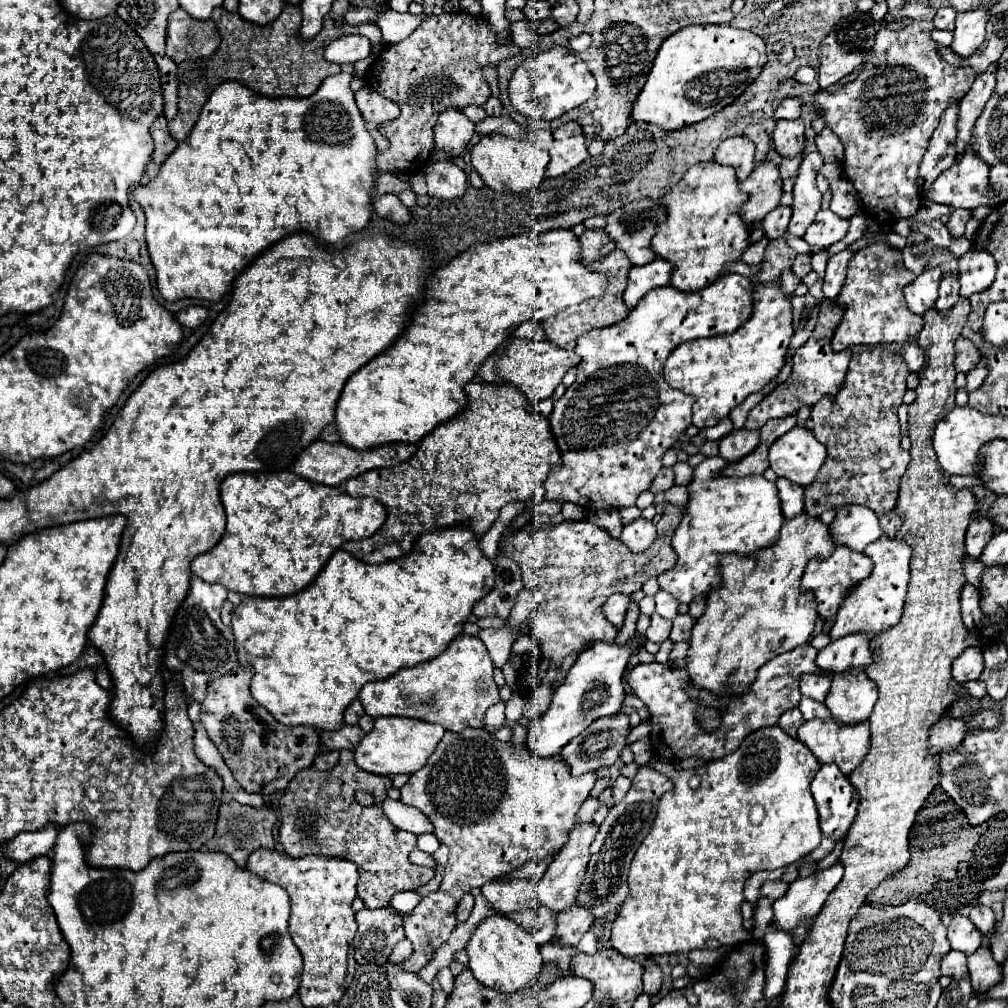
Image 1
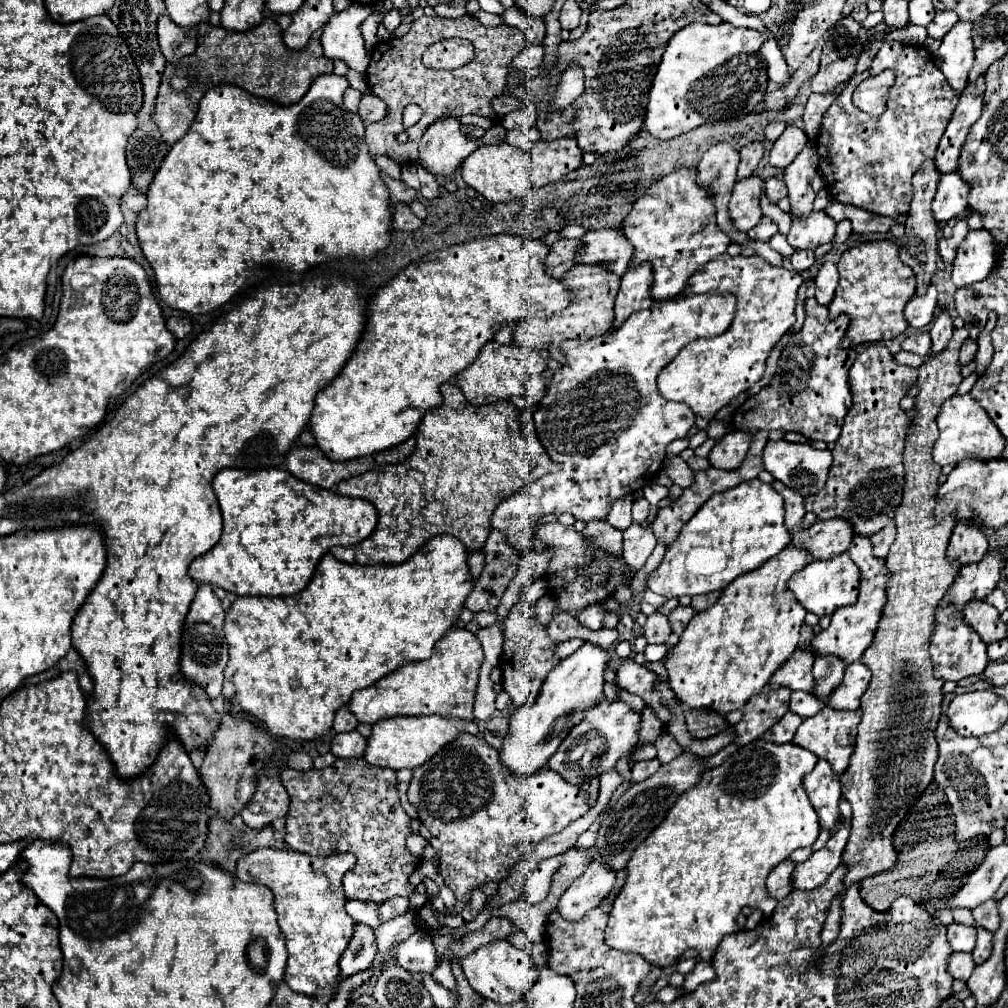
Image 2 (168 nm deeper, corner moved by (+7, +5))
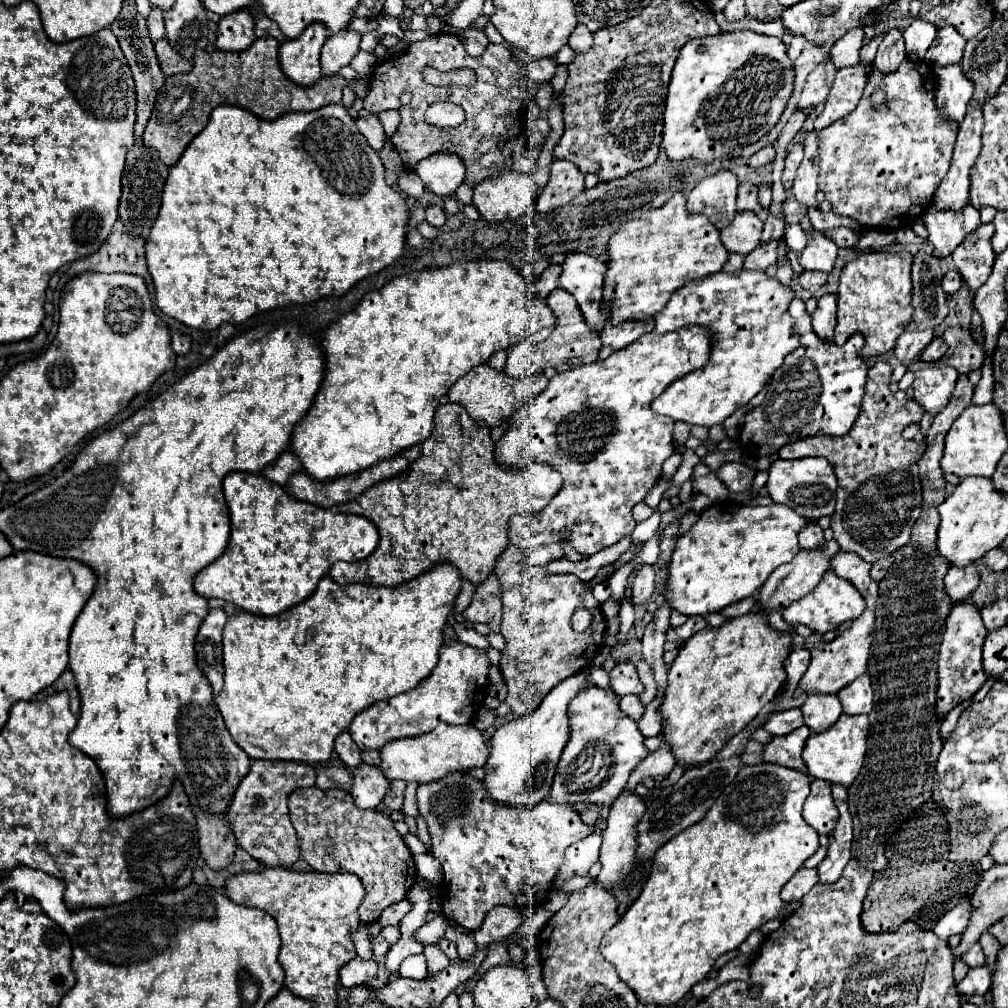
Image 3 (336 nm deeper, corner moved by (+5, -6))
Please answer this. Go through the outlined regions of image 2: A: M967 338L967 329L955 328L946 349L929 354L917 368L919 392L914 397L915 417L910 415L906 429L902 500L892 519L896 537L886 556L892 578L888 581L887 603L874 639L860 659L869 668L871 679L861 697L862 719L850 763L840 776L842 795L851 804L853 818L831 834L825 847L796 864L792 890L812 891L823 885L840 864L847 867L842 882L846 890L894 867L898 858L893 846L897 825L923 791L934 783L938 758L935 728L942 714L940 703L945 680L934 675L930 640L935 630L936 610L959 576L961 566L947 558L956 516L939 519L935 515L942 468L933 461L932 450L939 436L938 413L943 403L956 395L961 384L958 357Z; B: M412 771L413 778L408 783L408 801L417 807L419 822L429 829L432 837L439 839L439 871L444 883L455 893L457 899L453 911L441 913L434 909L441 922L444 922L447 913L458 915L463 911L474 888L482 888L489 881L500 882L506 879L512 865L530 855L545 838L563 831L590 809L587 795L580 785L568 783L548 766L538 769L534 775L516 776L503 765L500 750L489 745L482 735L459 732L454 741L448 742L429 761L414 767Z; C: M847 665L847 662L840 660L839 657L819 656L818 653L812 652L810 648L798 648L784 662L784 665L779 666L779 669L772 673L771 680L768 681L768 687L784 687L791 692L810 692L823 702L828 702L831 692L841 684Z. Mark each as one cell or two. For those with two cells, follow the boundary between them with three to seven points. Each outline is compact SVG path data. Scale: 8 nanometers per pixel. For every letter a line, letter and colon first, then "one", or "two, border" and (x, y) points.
A: two, border (849, 823), (849, 834), (840, 857), (842, 863)
B: one
C: two, border (814, 653), (811, 673), (815, 685), (809, 691)

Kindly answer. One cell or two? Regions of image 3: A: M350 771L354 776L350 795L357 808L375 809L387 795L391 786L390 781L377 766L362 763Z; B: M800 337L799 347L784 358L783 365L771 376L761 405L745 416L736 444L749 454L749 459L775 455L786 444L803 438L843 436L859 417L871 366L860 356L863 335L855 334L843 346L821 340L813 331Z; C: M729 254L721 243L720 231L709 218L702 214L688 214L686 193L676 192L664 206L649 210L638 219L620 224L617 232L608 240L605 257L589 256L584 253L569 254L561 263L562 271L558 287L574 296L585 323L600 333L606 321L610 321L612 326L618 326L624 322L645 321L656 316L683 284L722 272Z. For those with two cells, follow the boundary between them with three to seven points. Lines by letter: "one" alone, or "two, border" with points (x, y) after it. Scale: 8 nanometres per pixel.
A: one
B: one
C: two, border (603, 258), (606, 269), (602, 282), (602, 299), (605, 303), (608, 320)

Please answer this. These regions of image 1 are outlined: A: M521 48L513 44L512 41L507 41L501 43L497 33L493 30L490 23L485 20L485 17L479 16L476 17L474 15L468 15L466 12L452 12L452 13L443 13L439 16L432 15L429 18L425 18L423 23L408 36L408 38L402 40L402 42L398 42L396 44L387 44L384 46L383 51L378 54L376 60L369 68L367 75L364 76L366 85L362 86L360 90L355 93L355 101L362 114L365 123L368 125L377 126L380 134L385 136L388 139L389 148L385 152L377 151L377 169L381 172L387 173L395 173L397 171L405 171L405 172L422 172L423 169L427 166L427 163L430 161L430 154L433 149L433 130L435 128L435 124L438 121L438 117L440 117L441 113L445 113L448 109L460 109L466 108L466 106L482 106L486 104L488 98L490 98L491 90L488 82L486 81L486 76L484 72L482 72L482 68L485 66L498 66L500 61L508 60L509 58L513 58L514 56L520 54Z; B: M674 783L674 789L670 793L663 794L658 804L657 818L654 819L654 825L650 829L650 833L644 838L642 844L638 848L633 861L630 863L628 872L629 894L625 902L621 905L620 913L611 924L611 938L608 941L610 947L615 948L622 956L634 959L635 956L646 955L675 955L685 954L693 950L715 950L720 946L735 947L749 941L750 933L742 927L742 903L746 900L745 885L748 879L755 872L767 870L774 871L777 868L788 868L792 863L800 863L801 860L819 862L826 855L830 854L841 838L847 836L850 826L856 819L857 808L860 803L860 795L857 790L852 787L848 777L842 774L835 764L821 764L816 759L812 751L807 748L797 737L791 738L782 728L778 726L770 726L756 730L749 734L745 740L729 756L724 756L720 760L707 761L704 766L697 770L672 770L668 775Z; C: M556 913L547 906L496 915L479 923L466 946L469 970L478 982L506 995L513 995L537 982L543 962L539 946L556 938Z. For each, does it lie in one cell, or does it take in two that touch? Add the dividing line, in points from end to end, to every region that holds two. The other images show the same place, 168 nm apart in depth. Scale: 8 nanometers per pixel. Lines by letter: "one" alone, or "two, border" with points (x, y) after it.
A: two, border (366, 85), (391, 99), (400, 111), (394, 119), (383, 121), (377, 127)
B: two, border (821, 764), (809, 783), (817, 811), (821, 839), (805, 858)
C: two, border (504, 915), (519, 925), (538, 947)

